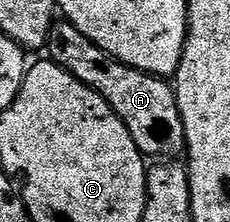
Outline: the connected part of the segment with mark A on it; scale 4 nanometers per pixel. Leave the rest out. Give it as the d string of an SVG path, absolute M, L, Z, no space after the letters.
M67 20L53 21L48 33L46 54L50 61L61 66L70 76L74 76L82 84L90 87L95 94L101 94L107 100L110 108L122 120L122 124L126 124L130 136L134 136L134 144L141 154L149 159L156 158L152 160L172 160L175 159L172 158L175 154L183 155L185 153L184 125L182 116L178 112L176 91L165 79L158 78L154 74L146 74L141 70L133 70L123 62L117 62L106 51L99 50L86 36L82 36L82 32L78 32L78 28L74 28Z

